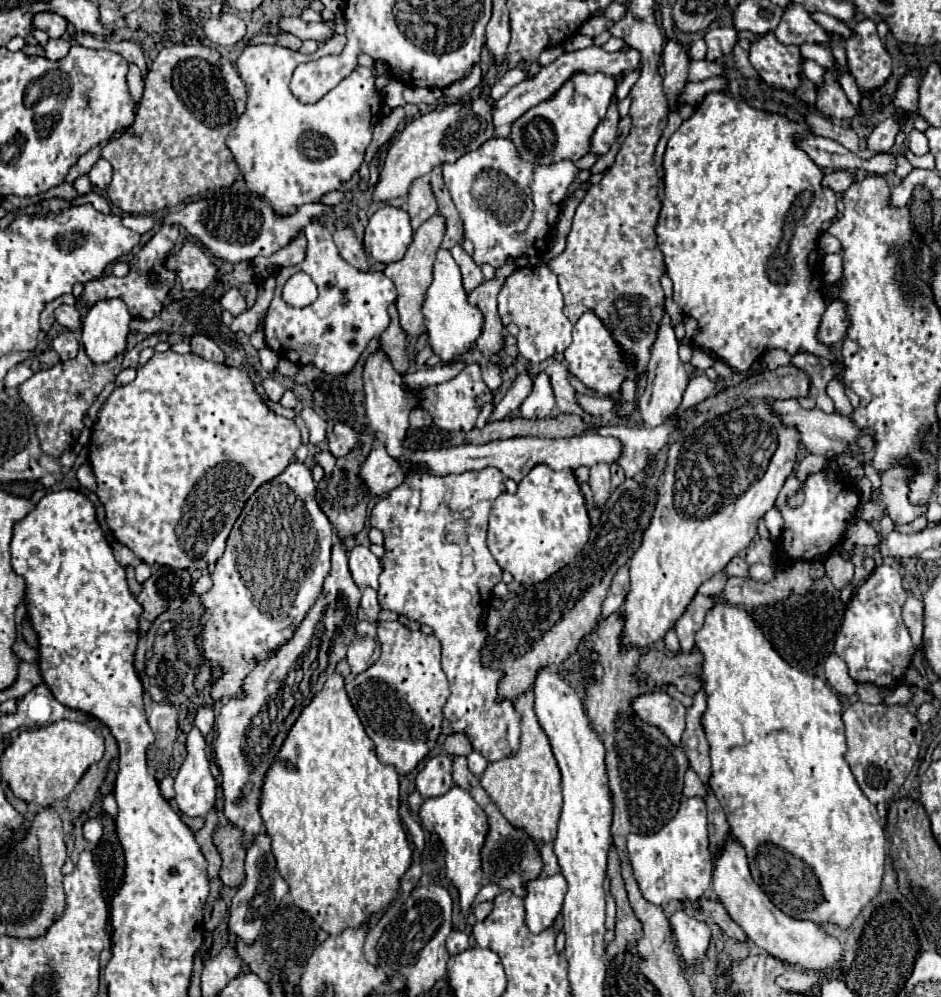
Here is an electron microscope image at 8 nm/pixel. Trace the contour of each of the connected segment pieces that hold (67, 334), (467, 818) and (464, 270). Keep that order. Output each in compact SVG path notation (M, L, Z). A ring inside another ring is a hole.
M63 331L61 335L57 335L57 337L53 339L53 349L59 353L61 361L75 359L75 355L77 355L77 349L79 349L77 335L75 335L73 331Z
M451 787L441 797L425 799L421 813L419 813L421 825L429 831L435 831L445 847L445 865L447 865L447 877L457 887L461 895L461 909L463 913L469 913L471 903L475 901L475 895L485 885L485 877L481 871L481 843L487 835L487 815L485 811L475 803L475 799L469 795L469 791L461 787Z
M455 245L451 249L459 269L461 269L461 279L463 279L463 289L467 293L471 293L475 287L479 287L483 283L483 273L481 273L481 267L463 251L461 245Z

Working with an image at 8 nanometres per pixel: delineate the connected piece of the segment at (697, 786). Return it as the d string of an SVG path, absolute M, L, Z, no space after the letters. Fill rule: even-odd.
M687 769L685 773L685 785L683 785L683 795L685 797L705 797L707 787L699 781L697 773L693 769Z

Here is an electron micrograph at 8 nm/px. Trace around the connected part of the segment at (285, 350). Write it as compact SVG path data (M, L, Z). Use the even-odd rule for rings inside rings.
M319 221L305 227L307 235L307 257L297 267L285 267L277 275L275 297L265 317L265 341L281 357L299 365L313 363L329 375L349 373L357 363L361 351L371 339L381 337L389 325L389 305L397 293L393 281L383 273L363 273L345 263L333 243L331 231ZM297 271L307 273L319 287L319 297L307 307L291 307L283 301L281 289L291 275Z

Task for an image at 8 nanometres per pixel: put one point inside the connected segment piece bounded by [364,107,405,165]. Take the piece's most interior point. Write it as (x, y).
(383, 130)

